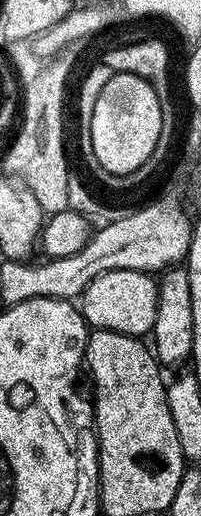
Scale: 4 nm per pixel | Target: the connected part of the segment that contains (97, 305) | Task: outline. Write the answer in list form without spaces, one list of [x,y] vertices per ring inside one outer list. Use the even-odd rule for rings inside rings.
[[[107,271],[84,291],[82,296],[82,314],[89,328],[98,331],[117,331],[123,335],[144,337],[154,325],[158,313],[158,283],[147,271]]]

